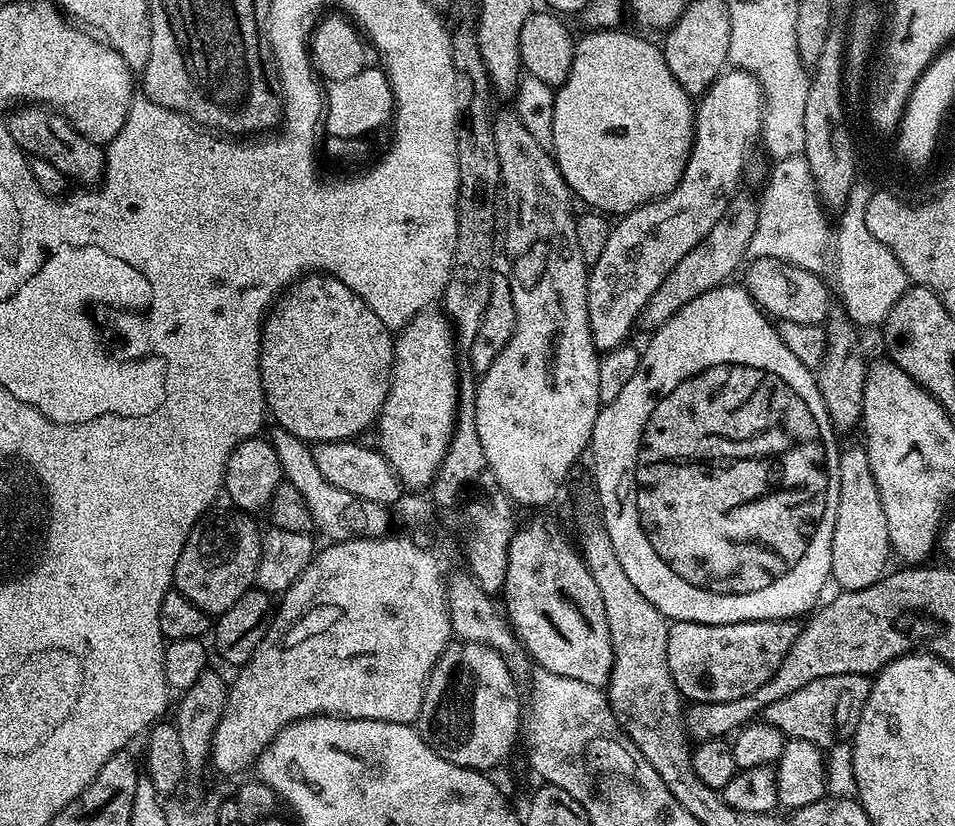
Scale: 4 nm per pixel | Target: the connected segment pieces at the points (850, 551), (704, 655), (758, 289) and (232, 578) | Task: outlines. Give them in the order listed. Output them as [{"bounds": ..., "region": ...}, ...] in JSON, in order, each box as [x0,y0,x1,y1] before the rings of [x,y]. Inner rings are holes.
[{"bounds":[830,446,893,592],"region":[[[859,446],[860,448],[845,447],[840,454],[840,469],[838,470],[838,514],[834,518],[834,538],[830,542],[830,566],[832,567],[831,579],[834,584],[837,584],[837,589],[845,592],[857,592],[863,588],[874,586],[880,580],[880,577],[885,575],[888,562],[888,552],[893,551],[892,543],[890,542],[890,530],[886,526],[886,510],[882,510],[882,498],[878,494],[878,486],[874,482],[874,474],[870,470],[870,458],[868,457],[867,447]]]},{"bounds":[666,620,798,704],"region":[[[678,620],[669,623],[666,654],[670,662],[670,674],[678,686],[681,697],[685,701],[697,704],[717,704],[718,702],[734,702],[734,698],[746,698],[746,694],[754,694],[754,690],[758,690],[758,686],[770,682],[770,678],[778,670],[778,666],[782,666],[782,660],[786,658],[790,646],[794,646],[798,631],[797,625],[794,625],[795,623],[792,620],[751,620],[750,622],[738,622],[737,624],[699,624],[698,622],[682,622]]]},{"bounds":[743,258,830,324],"region":[[[758,258],[752,260],[743,269],[743,276],[743,287],[748,289],[748,293],[752,295],[752,301],[759,308],[764,309],[769,317],[777,321],[806,322],[807,324],[824,324],[827,321],[830,311],[830,305],[828,305],[830,288],[827,283],[824,285],[820,281],[823,279],[817,273],[802,270],[798,266],[790,266],[790,262],[778,262],[778,258]]]},{"bounds":[175,511,262,617],"region":[[[209,511],[200,517],[200,521],[190,530],[190,538],[186,538],[186,546],[182,546],[182,554],[178,558],[176,567],[175,591],[181,592],[186,599],[194,602],[209,617],[219,617],[220,613],[230,610],[242,594],[253,591],[258,570],[258,558],[260,557],[260,538],[262,528],[255,524],[253,517],[241,514],[239,511],[216,512]]]}]

